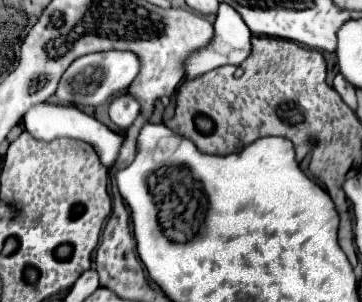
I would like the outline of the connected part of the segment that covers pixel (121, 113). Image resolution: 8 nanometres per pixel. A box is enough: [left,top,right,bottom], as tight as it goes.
[109,94,139,130]

